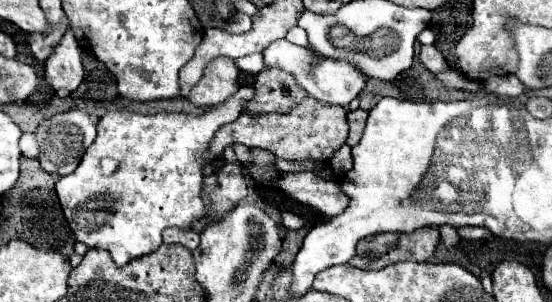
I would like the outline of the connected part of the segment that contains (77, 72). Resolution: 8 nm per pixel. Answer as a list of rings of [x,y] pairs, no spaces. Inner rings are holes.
[[[68,30],[62,42],[56,46],[54,54],[46,60],[44,78],[54,92],[74,92],[80,82],[84,80],[84,66],[82,66],[82,50]]]

